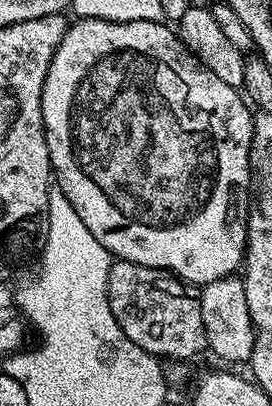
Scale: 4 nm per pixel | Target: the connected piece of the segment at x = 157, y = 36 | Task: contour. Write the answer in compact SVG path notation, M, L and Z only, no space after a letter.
M84 17L75 20L75 22L75 25L73 22L67 28L64 39L60 39L60 47L56 47L56 55L48 67L48 75L44 79L44 87L42 88L42 118L46 128L46 142L50 152L52 177L56 182L57 188L61 189L62 194L68 199L68 203L72 203L72 207L76 207L76 215L80 215L80 219L84 222L84 227L88 227L88 231L92 231L93 237L96 238L96 243L100 243L107 249L111 258L127 261L128 263L140 263L140 267L165 269L167 273L173 273L175 277L179 277L180 280L195 287L201 287L213 281L229 278L231 275L237 274L246 256L246 213L242 211L240 213L230 213L230 208L233 207L234 200L241 193L245 194L250 187L250 144L254 134L254 117L252 116L251 106L247 104L239 90L228 87L228 83L223 83L216 75L212 75L212 71L208 71L208 67L201 65L194 54L187 49L185 43L182 42L182 38L178 36L177 32L169 24L162 21L105 21L99 17Z

